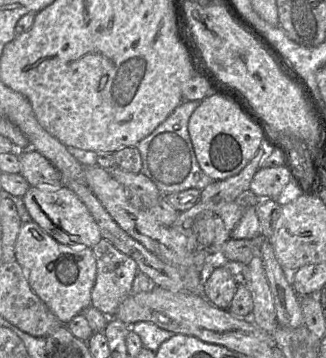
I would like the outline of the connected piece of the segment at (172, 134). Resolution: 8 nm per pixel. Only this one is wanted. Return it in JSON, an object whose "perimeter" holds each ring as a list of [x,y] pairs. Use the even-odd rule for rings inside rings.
{"perimeter":[[[182,101],[168,117],[135,146],[142,160],[141,173],[148,177],[163,195],[188,189],[202,190],[212,180],[201,170],[188,132],[188,122],[200,101]]]}

